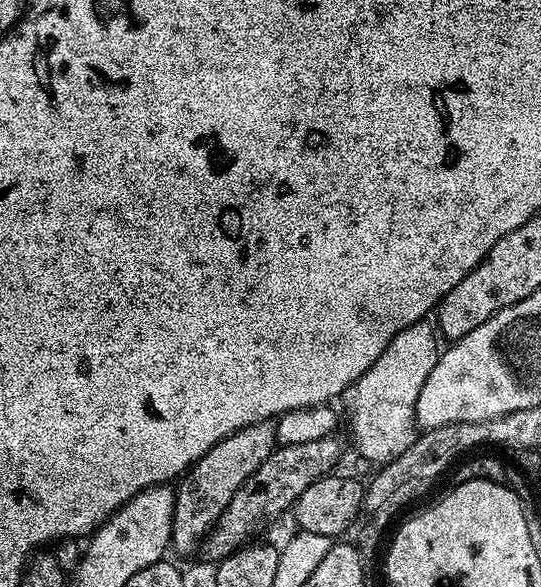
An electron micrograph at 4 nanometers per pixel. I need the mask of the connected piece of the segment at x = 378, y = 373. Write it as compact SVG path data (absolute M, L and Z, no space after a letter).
M429 319L417 320L412 326L400 330L388 344L384 354L360 374L356 382L346 387L340 397L350 411L350 426L354 430L354 444L370 464L383 466L400 458L416 439L416 398L432 374L440 355L439 333Z

